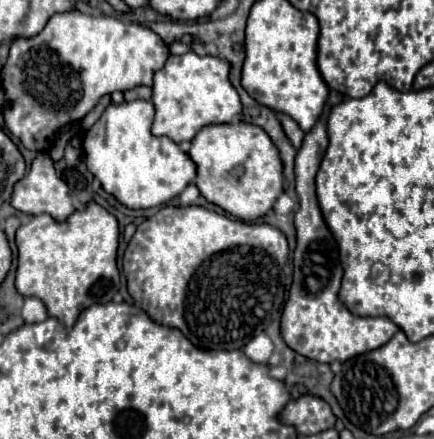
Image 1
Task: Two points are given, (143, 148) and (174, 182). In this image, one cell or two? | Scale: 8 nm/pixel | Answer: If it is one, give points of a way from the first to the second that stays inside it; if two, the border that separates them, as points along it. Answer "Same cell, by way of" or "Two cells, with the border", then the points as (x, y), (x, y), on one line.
Same cell, by way of (149, 173)

